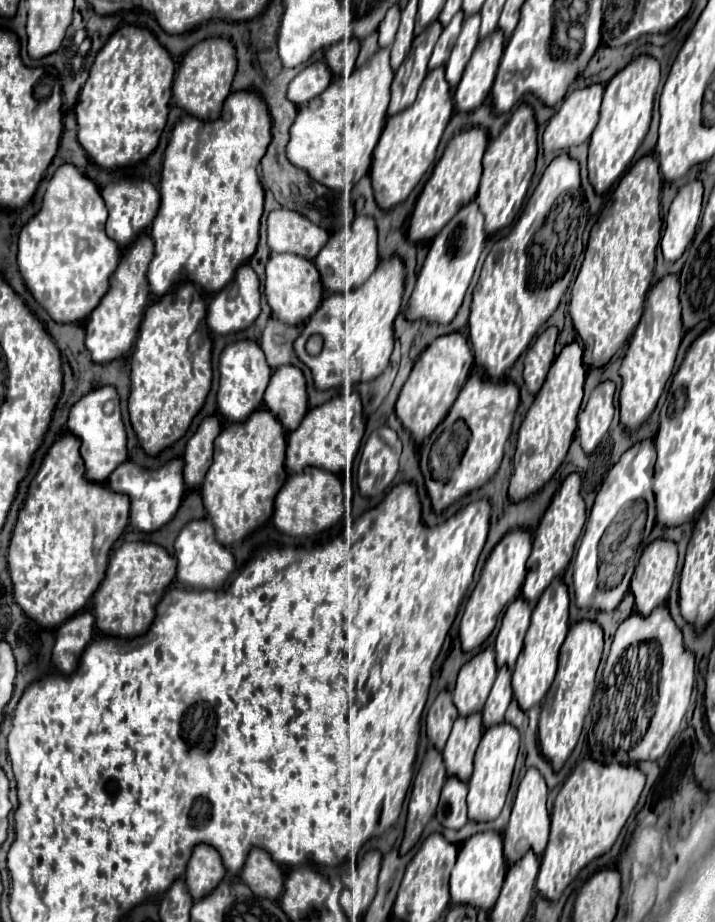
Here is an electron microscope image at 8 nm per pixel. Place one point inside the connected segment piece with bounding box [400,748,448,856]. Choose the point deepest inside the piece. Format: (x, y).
(425, 794)

